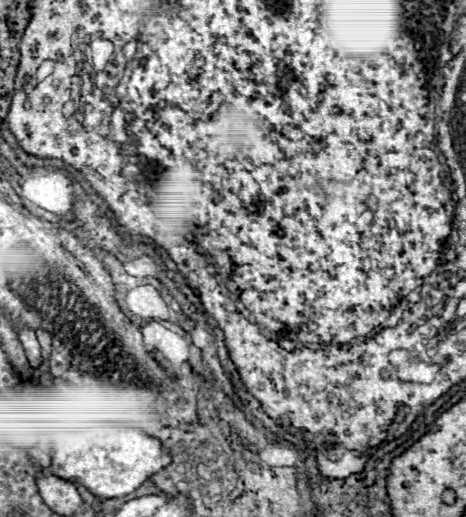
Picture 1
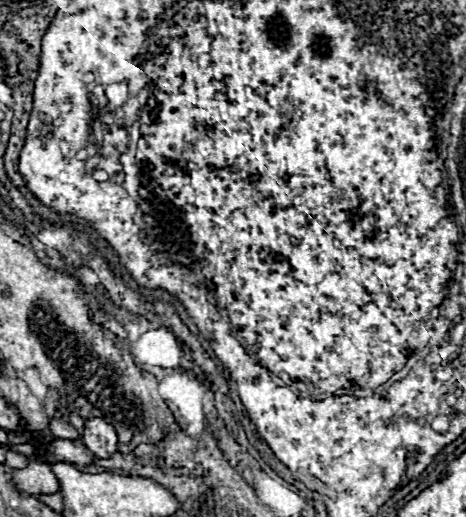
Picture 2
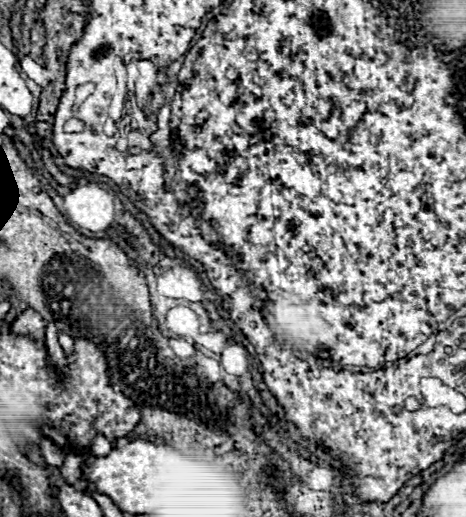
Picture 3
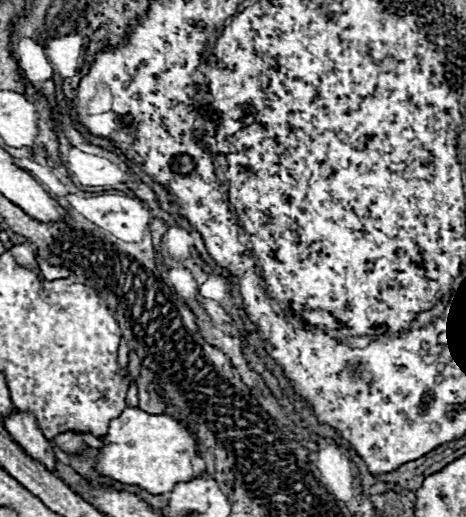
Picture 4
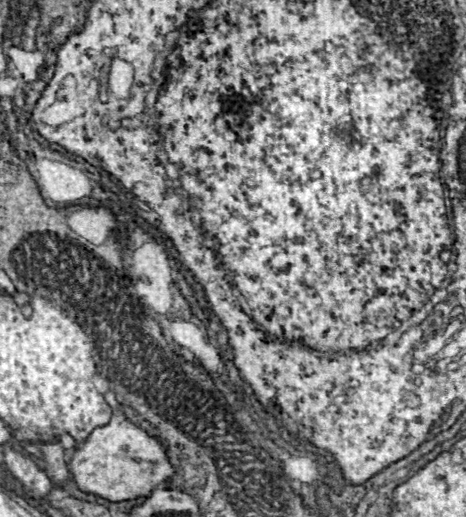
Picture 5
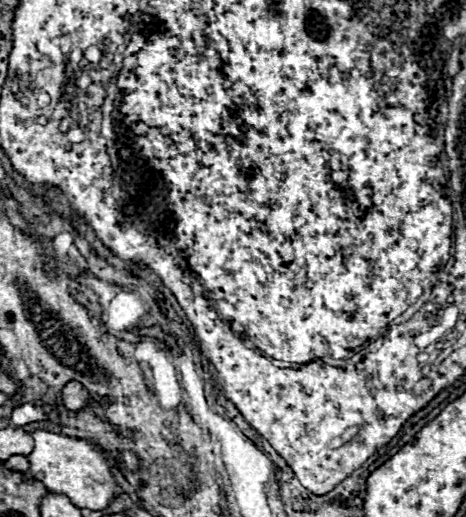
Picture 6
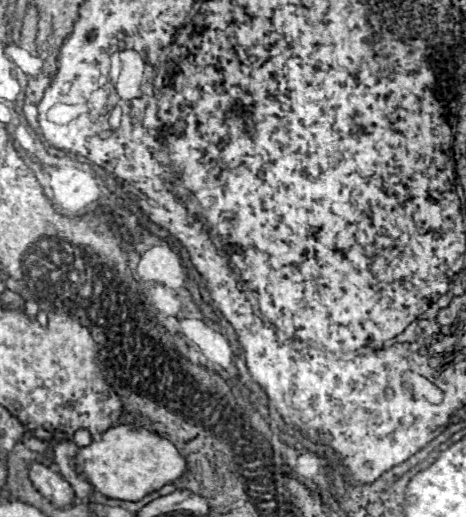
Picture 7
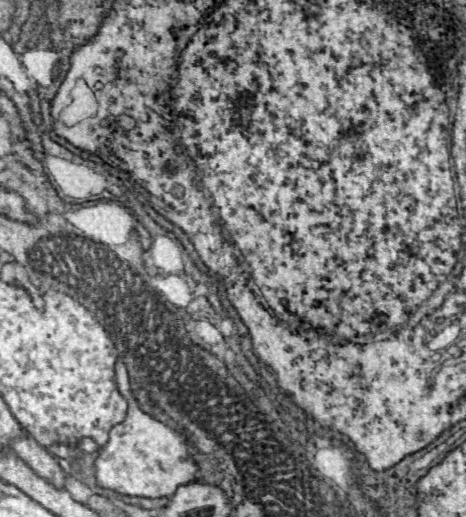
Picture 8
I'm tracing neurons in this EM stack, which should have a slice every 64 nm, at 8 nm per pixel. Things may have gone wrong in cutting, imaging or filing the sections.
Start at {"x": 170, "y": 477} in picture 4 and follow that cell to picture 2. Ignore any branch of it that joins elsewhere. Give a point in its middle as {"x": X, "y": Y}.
{"x": 120, "y": 509}

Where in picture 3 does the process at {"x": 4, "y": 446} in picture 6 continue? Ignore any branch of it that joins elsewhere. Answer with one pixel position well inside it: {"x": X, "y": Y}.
{"x": 52, "y": 453}

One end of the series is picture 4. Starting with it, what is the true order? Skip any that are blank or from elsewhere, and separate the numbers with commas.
4, 8, 5, 7, 3, 1, 2, 6

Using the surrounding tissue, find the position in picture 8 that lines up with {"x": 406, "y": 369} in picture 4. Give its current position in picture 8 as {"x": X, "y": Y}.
{"x": 405, "y": 358}

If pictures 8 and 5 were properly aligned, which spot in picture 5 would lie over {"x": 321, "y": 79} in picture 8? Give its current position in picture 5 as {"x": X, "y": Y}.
{"x": 312, "y": 85}

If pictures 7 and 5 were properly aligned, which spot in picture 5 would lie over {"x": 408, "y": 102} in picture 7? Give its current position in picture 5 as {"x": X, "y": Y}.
{"x": 399, "y": 110}

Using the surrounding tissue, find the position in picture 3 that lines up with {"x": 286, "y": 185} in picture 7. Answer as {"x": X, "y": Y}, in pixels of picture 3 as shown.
{"x": 305, "y": 195}

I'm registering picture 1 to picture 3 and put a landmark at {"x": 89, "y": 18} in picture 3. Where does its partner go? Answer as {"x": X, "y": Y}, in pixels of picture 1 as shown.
{"x": 46, "y": 0}

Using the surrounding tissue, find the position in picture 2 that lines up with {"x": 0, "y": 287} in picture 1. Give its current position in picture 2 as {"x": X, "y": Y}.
{"x": 18, "y": 332}

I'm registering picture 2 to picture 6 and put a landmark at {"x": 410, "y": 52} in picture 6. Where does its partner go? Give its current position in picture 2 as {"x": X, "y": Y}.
{"x": 415, "y": 71}

